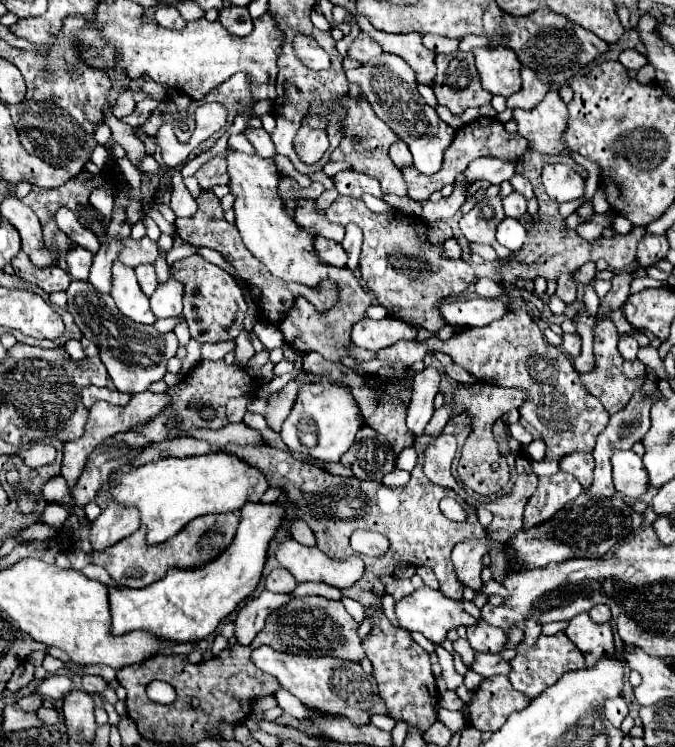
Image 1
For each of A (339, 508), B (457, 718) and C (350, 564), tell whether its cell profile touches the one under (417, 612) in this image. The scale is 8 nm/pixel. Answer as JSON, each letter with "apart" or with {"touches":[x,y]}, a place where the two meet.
{"A":{"touches":[448,596]},"B":"apart","C":"apart"}

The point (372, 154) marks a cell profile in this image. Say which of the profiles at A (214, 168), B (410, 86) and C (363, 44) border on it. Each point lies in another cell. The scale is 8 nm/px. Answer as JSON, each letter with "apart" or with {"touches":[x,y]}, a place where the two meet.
{"A":"apart","B":{"touches":[380,118]},"C":"apart"}

